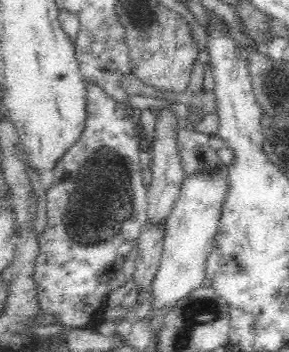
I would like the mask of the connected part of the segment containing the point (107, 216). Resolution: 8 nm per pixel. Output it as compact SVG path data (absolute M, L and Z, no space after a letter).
M94 80L85 81L85 90L86 119L82 131L52 169L54 179L46 195L47 221L43 233L36 237L38 255L33 259L31 275L40 315L56 317L54 323L62 325L62 331L96 330L105 322L102 315L108 306L106 297L134 277L138 243L147 223L147 187L142 182L136 124L126 111L129 105L112 98Z

